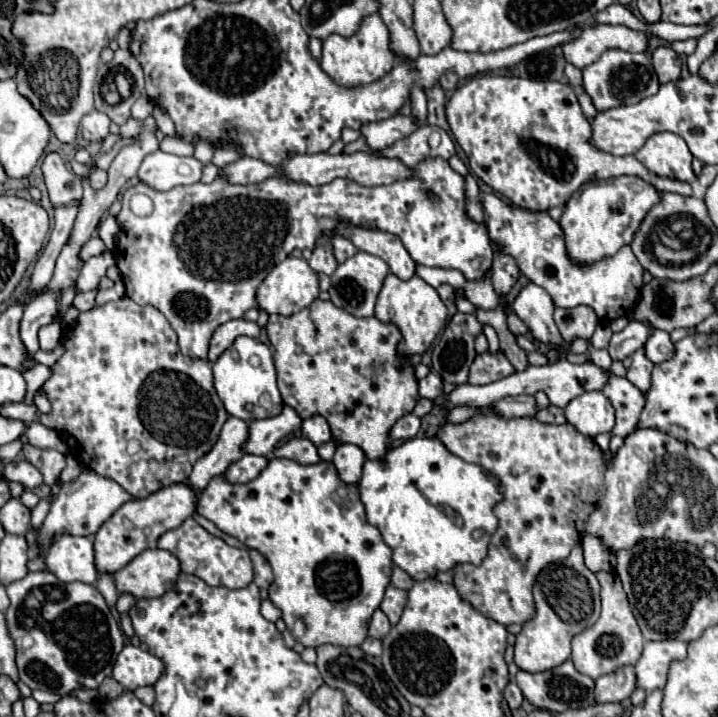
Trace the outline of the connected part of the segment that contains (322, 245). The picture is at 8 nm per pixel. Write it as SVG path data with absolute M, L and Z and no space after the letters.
M319 237L319 245L315 245L315 249L313 249L309 265L317 273L325 273L325 275L331 275L337 269L337 261L333 257L331 241L327 241L327 237Z

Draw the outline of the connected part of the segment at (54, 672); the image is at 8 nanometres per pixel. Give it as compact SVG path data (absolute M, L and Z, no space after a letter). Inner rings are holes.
M49 571L27 573L27 577L7 585L7 595L11 605L5 611L9 637L15 641L17 649L17 669L19 681L31 689L43 689L57 695L69 695L79 687L97 689L99 683L111 675L115 657L123 649L123 633L113 619L103 595L85 583L63 583Z

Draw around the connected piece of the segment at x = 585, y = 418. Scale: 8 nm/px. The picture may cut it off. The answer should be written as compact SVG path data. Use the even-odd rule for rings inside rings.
M601 391L583 393L571 399L565 407L565 417L583 435L589 437L595 437L599 433L611 433L615 425L615 411Z

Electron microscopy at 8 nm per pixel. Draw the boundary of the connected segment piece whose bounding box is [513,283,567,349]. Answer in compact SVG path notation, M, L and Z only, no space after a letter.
M527 283L513 301L513 311L527 323L533 339L551 347L567 349L567 343L553 321L553 309L555 305L549 293L535 283Z

